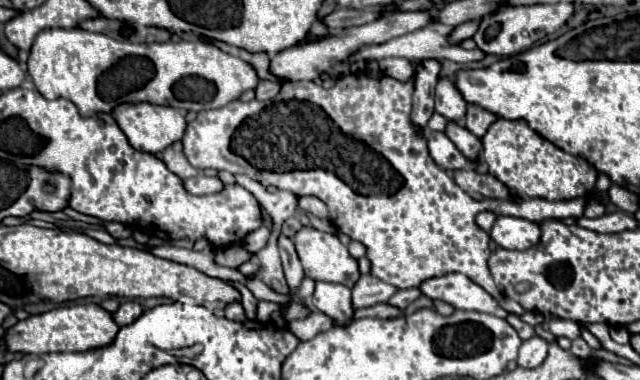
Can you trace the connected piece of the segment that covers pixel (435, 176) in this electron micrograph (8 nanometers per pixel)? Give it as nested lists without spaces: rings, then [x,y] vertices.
[[[348,74],[348,76],[342,76],[334,88],[322,88],[314,82],[284,82],[282,88],[280,88],[280,94],[272,100],[266,100],[266,102],[258,102],[258,100],[252,100],[252,102],[240,102],[240,100],[234,100],[230,104],[226,104],[224,108],[218,108],[218,110],[204,110],[204,112],[198,112],[196,120],[192,120],[186,128],[186,134],[182,138],[182,150],[184,150],[184,156],[188,158],[188,162],[198,168],[198,170],[206,170],[206,168],[214,168],[214,170],[228,170],[232,174],[244,174],[244,176],[250,176],[254,180],[258,180],[262,186],[274,186],[274,188],[280,188],[280,190],[290,190],[294,192],[296,196],[316,196],[320,198],[328,210],[330,210],[330,220],[334,224],[334,228],[338,232],[344,232],[346,236],[350,236],[352,240],[360,240],[366,248],[368,248],[368,258],[372,262],[372,274],[396,288],[414,288],[414,286],[420,286],[422,280],[428,280],[428,278],[434,278],[434,276],[444,276],[444,274],[450,274],[450,272],[462,272],[466,274],[472,282],[476,282],[478,286],[482,286],[486,292],[490,292],[492,296],[498,298],[498,286],[488,270],[488,258],[491,256],[490,250],[490,236],[486,234],[482,228],[476,226],[474,218],[478,212],[484,212],[484,210],[490,210],[494,214],[510,214],[510,216],[516,216],[516,218],[524,218],[524,220],[530,220],[534,224],[540,224],[544,220],[564,220],[564,218],[580,218],[584,214],[584,208],[588,204],[588,198],[574,198],[574,200],[560,200],[560,202],[548,202],[548,200],[538,200],[538,198],[524,198],[520,202],[514,202],[514,200],[490,200],[490,198],[484,198],[484,200],[474,200],[472,196],[468,196],[462,188],[458,188],[458,184],[454,184],[454,178],[448,176],[448,172],[444,172],[442,168],[438,168],[434,164],[434,160],[428,156],[428,148],[426,148],[426,138],[424,134],[420,132],[420,128],[410,120],[410,110],[412,110],[412,92],[414,92],[414,84],[412,80],[410,82],[398,82],[390,76],[382,76],[382,78],[370,78],[366,74]]]

